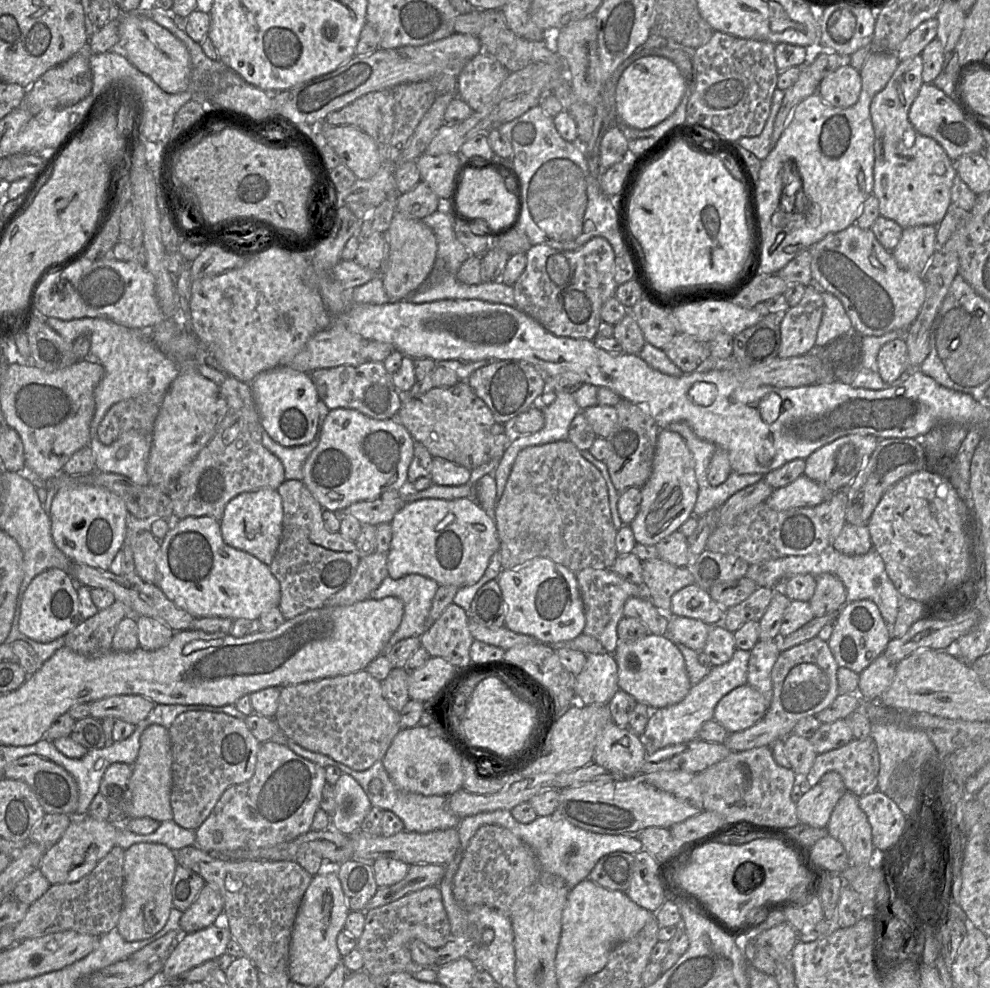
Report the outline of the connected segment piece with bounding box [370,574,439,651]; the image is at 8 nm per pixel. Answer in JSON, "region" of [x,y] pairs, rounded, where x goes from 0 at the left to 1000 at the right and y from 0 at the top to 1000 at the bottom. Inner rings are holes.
{"region":[[[412,581],[403,586],[391,583],[374,601],[375,606],[397,603],[407,609],[407,624],[393,646],[389,659],[403,648],[424,645],[432,637],[432,622],[442,591],[423,581]]]}

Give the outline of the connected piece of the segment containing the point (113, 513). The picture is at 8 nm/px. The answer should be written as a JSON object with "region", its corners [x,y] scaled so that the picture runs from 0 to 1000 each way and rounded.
{"region":[[[70,491],[58,495],[51,527],[55,550],[73,569],[109,577],[124,553],[130,521],[124,506],[109,495],[94,491]]]}

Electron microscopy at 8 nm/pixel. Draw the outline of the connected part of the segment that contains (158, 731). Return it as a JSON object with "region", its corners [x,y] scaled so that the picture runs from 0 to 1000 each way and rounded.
{"region":[[[161,733],[149,735],[141,746],[139,766],[133,774],[133,811],[127,829],[152,827],[161,832],[175,830],[172,814],[174,798],[174,759],[171,740]]]}

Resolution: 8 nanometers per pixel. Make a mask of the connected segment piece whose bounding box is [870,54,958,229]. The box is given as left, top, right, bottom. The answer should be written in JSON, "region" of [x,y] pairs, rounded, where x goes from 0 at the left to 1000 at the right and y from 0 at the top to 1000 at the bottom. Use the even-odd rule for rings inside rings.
{"region":[[[929,55],[910,61],[894,89],[883,97],[879,106],[884,136],[882,197],[888,203],[888,217],[904,224],[912,232],[931,228],[947,229],[961,207],[961,190],[968,177],[964,163],[959,160],[952,148],[942,140],[928,135],[918,122],[919,107],[932,84],[931,69]]]}

